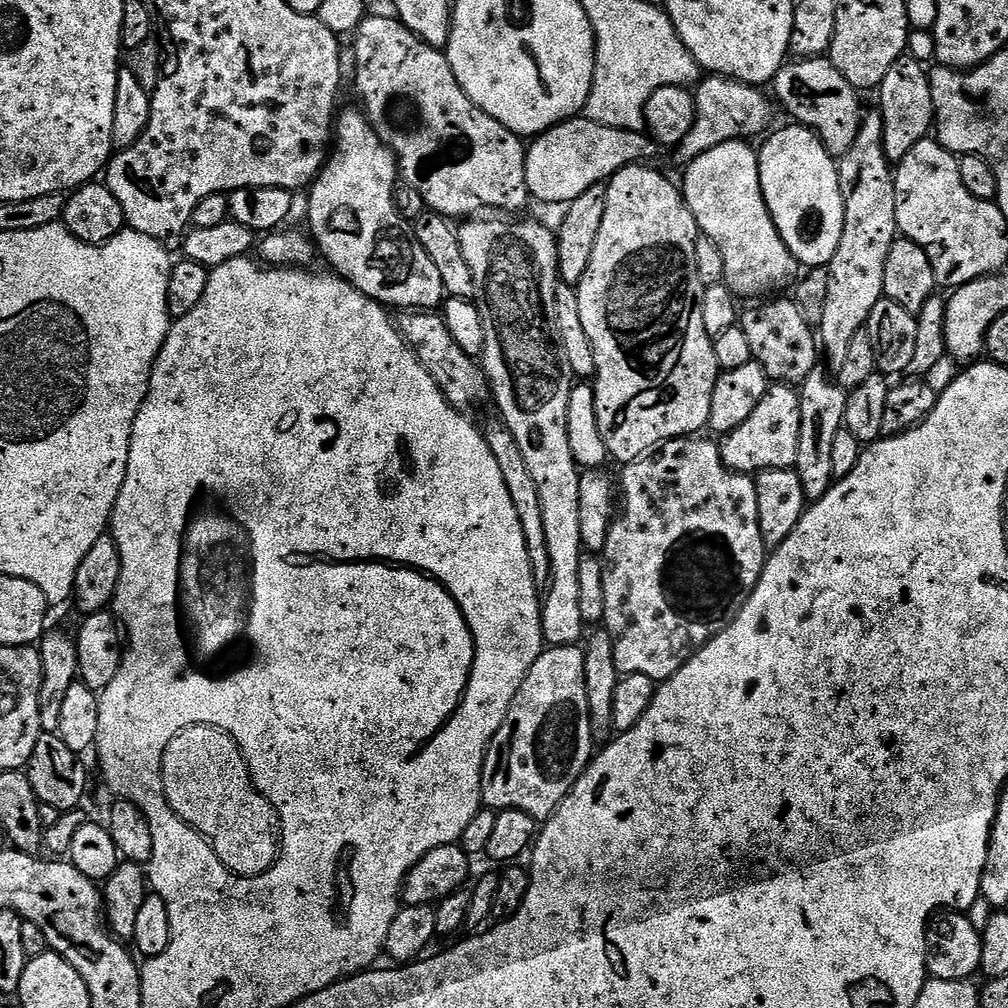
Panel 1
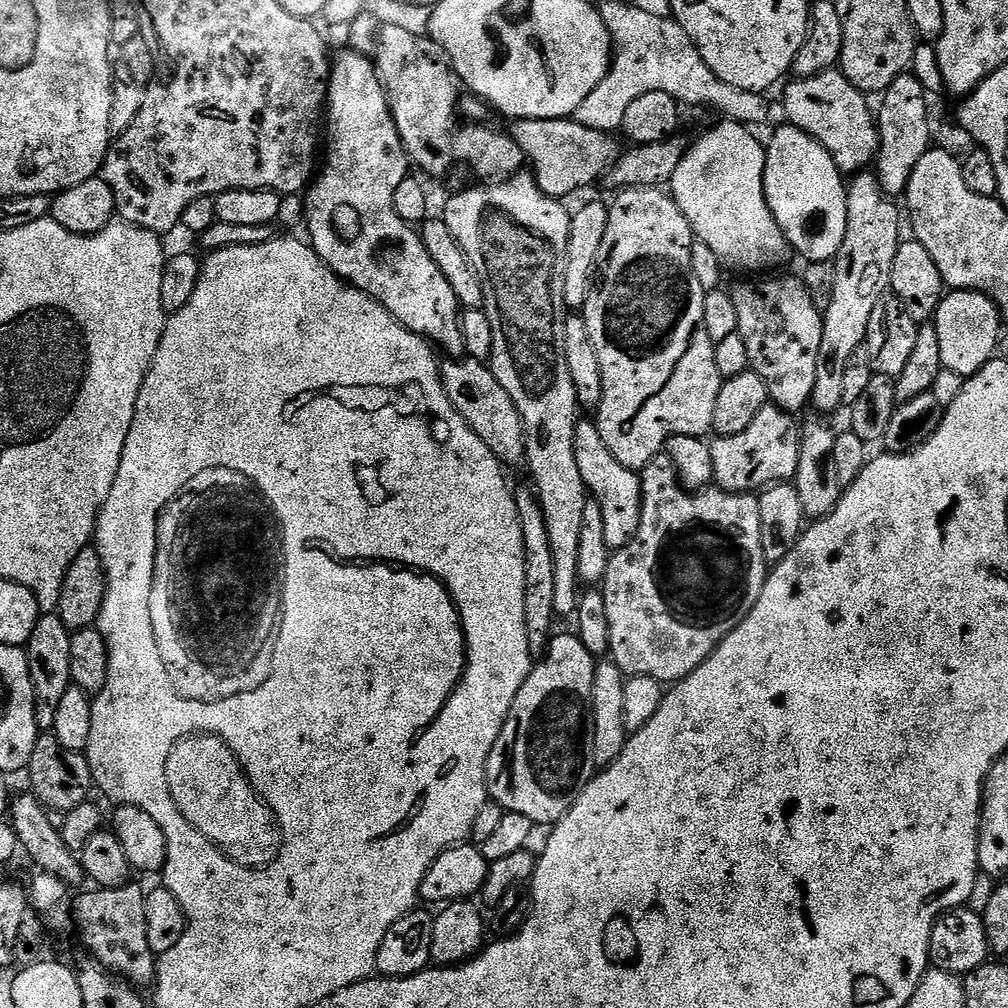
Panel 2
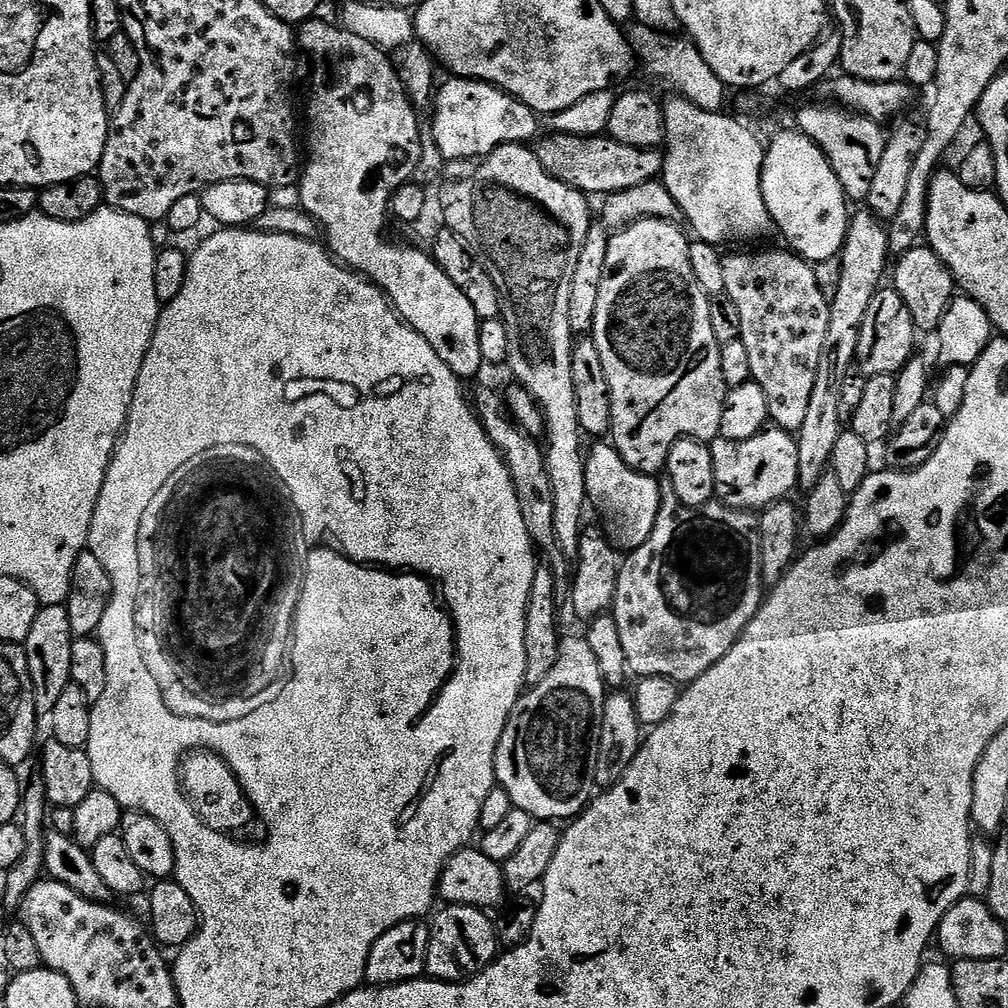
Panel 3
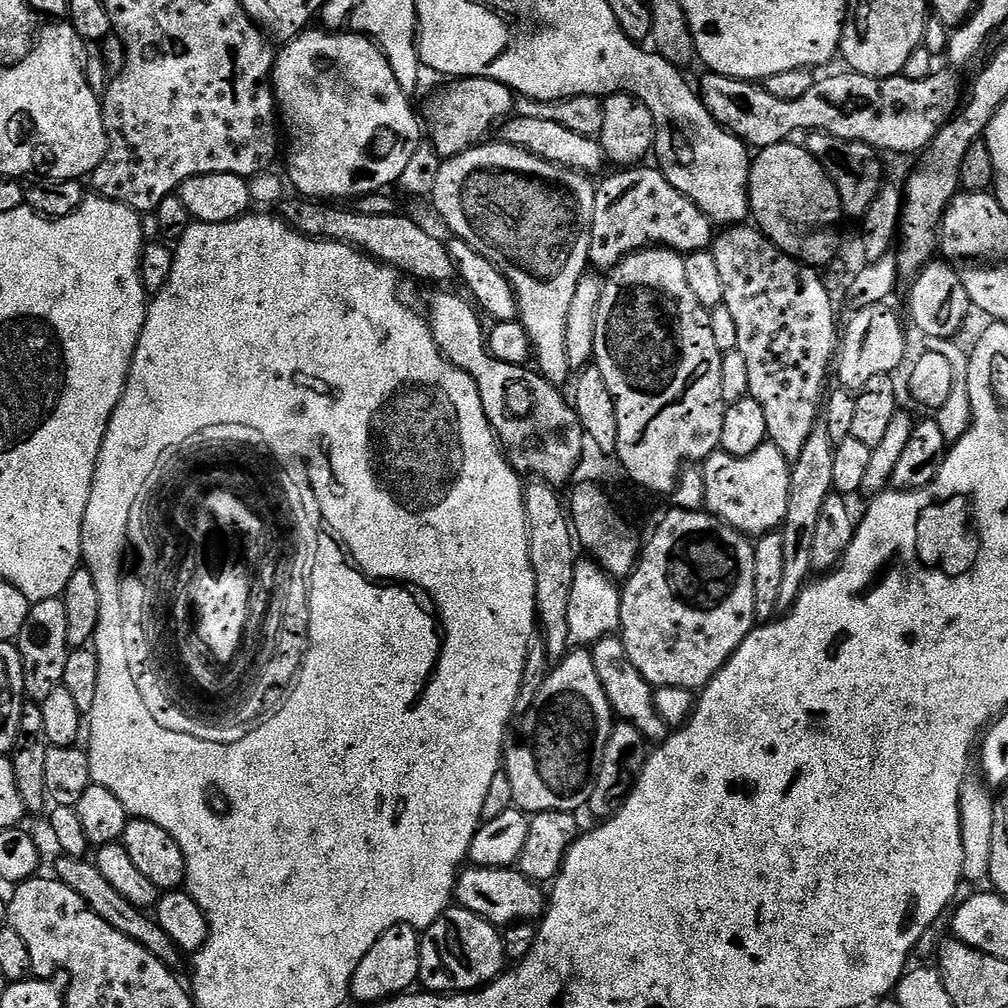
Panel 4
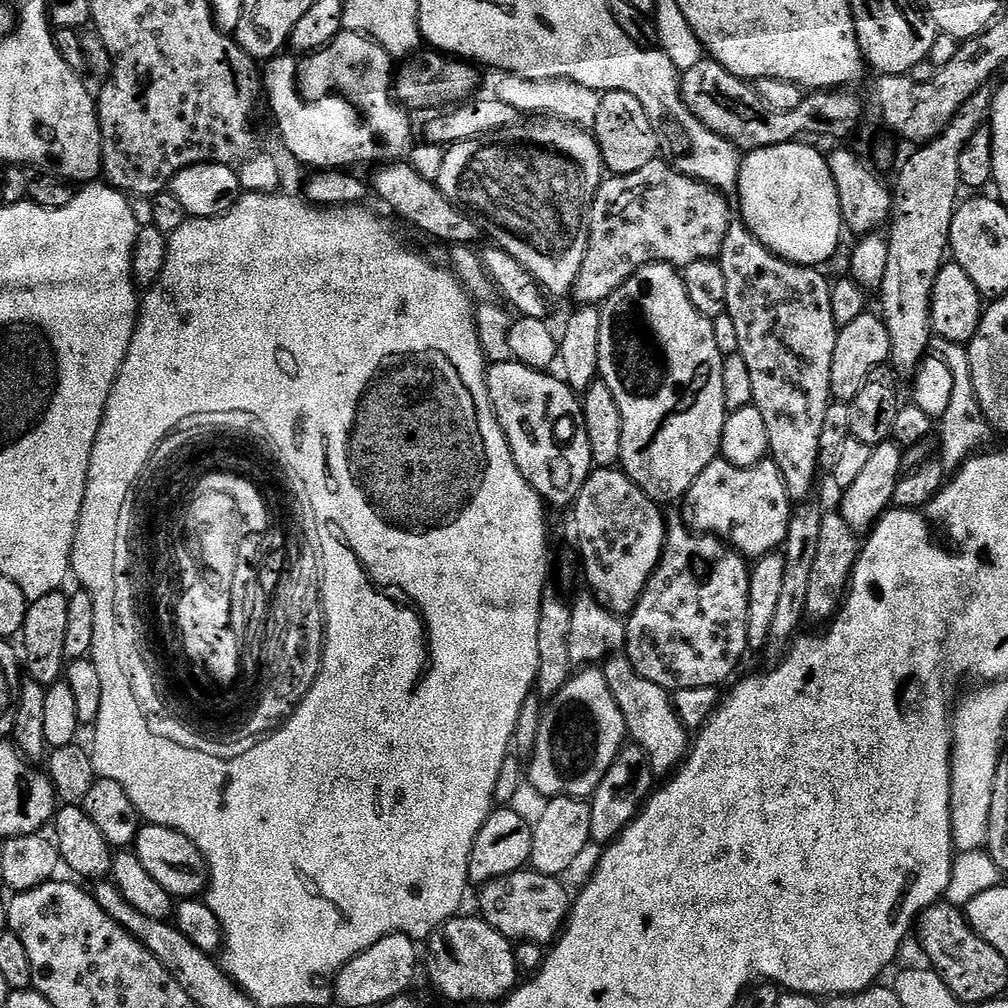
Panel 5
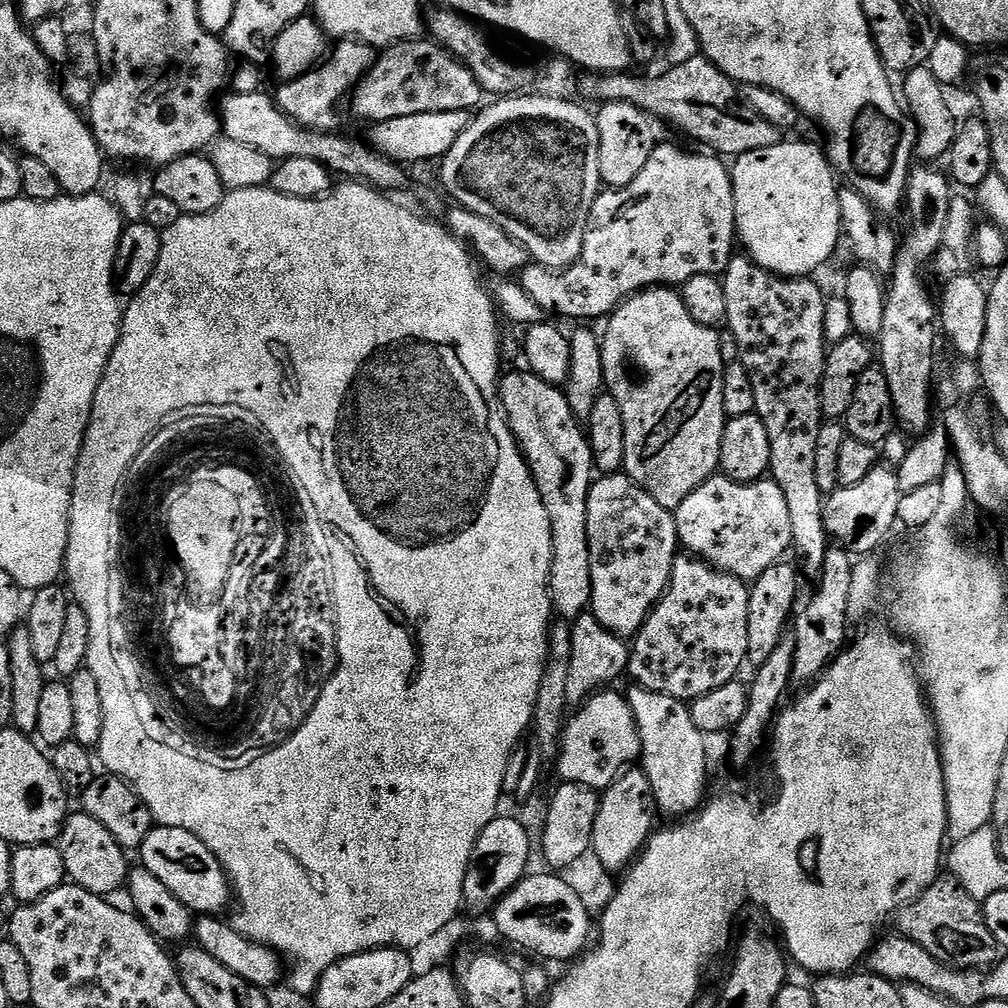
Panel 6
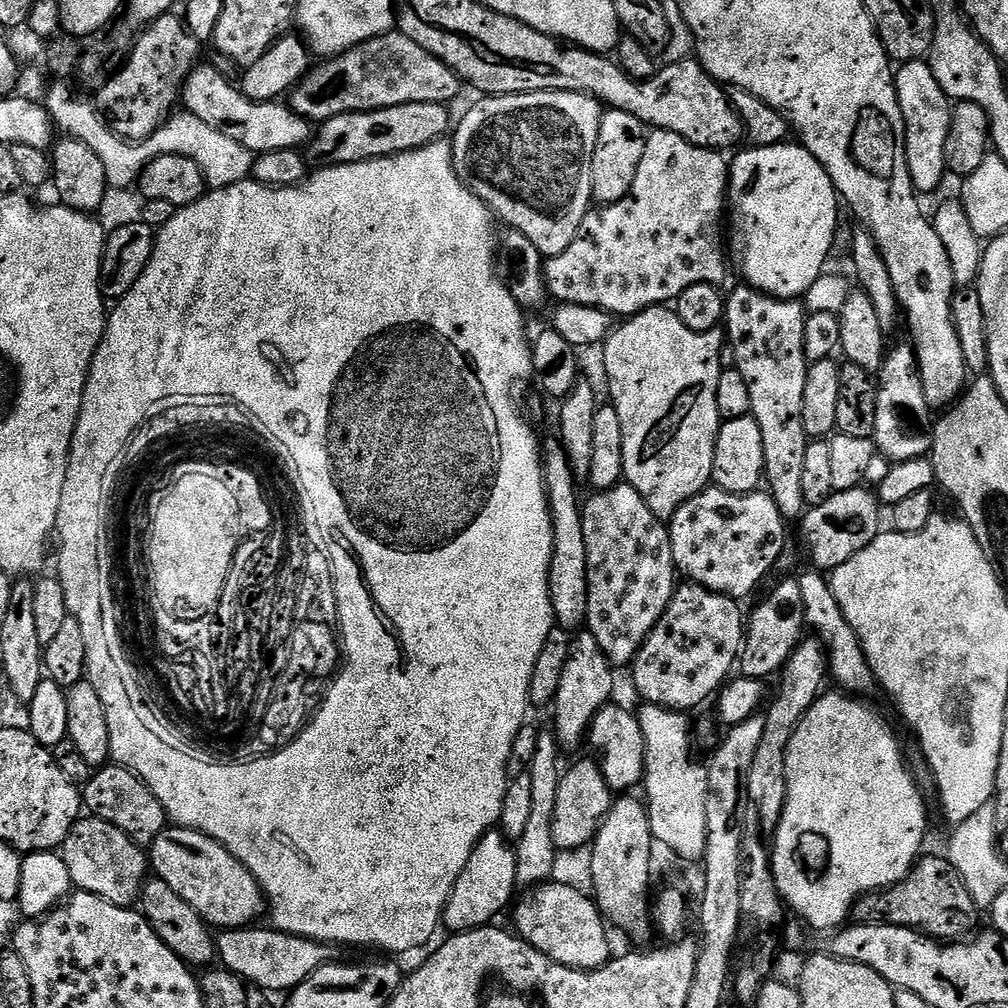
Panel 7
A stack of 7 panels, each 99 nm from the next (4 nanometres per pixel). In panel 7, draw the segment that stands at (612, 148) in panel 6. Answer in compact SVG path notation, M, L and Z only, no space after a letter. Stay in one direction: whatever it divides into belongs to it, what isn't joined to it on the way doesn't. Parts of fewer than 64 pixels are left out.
M617 108L605 111L600 117L598 142L594 146L594 158L590 162L590 186L597 205L613 204L634 186L634 174L638 174L638 162L646 150L649 129L634 114L626 114Z

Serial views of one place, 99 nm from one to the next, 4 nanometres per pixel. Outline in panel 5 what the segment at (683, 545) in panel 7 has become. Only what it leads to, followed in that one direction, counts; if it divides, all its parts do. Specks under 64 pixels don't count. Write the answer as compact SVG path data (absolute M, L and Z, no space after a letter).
M717 458L710 462L710 466L706 466L706 470L702 470L702 474L698 474L694 486L690 486L690 490L684 495L682 507L682 520L689 528L718 537L745 558L759 558L777 551L786 538L788 523L794 511L794 504L788 498L782 474L776 469L771 458L765 458L762 463L749 468L739 468L723 458Z

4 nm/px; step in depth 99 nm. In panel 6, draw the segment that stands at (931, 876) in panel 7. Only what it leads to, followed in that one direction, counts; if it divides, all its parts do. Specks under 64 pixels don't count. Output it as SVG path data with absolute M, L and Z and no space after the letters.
M951 874L937 876L936 881L917 900L912 900L906 907L895 913L895 920L895 931L899 935L905 936L908 940L913 940L918 946L922 946L926 950L926 954L930 954L930 958L934 958L940 964L945 964L948 968L984 970L997 963L996 939L990 934L990 930L984 921L981 901L970 898L970 894L966 894L966 890Z

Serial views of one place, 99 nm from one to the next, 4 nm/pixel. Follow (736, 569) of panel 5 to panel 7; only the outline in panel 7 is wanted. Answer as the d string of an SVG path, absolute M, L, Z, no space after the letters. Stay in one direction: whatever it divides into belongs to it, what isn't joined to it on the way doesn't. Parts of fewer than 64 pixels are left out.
M681 583L672 595L670 606L666 606L666 614L662 614L658 626L650 630L646 642L642 642L638 654L632 659L632 684L641 701L685 714L691 713L691 708L706 703L708 699L711 701L733 675L740 659L740 649L744 647L746 612L740 607L731 596L711 592L700 584Z

